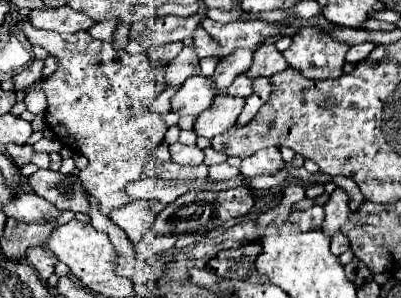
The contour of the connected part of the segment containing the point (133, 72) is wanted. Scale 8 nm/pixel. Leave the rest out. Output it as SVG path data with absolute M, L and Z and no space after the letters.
M21 20L17 24L17 30L23 30L25 38L31 44L43 46L51 56L59 58L57 72L53 72L49 78L41 82L41 88L45 90L47 102L49 102L45 120L65 146L89 158L89 166L85 172L81 172L81 180L87 192L99 200L101 214L107 216L113 208L131 204L133 198L127 196L125 186L135 180L145 178L143 168L151 160L153 150L163 142L163 136L167 132L167 124L163 122L161 114L151 110L151 104L155 96L167 87L165 71L168 64L153 64L147 54L133 56L133 54L127 54L125 50L117 50L111 42L95 40L89 32L61 34L53 30L35 28L27 20Z

